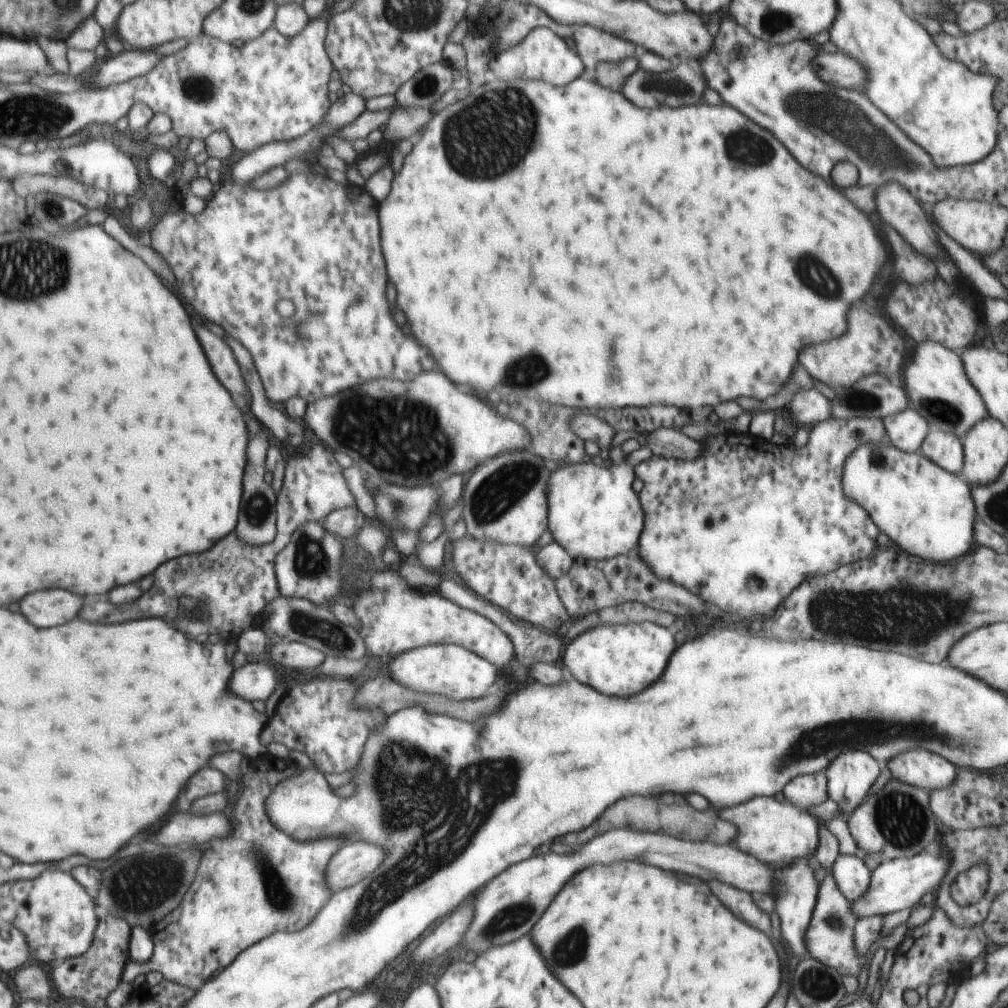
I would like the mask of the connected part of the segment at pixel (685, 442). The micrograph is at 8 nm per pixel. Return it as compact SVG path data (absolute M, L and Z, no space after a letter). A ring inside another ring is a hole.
M659 428L646 438L653 454L662 458L693 461L701 456L703 450L701 442L674 429Z

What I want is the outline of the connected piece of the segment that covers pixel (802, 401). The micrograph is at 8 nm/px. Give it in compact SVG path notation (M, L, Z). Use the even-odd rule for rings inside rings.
M814 388L796 392L791 400L787 410L800 427L809 429L816 423L831 418L829 400Z

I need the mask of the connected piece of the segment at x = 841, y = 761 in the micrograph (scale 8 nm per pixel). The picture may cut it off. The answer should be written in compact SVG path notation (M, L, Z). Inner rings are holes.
M850 750L850 752L842 752L841 755L836 755L826 767L824 771L827 776L827 791L830 799L834 800L844 811L844 818L849 819L846 814L851 815L853 810L864 801L868 800L868 792L876 779L881 774L882 765L874 760L866 751Z

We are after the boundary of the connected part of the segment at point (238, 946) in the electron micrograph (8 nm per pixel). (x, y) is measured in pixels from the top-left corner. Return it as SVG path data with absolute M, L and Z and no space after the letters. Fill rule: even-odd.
M264 754L262 758L262 762L250 766L250 770L242 776L242 792L238 791L238 800L228 808L233 831L210 842L210 848L206 848L201 856L194 882L184 900L181 900L182 904L151 928L153 955L148 962L130 960L130 968L126 968L126 982L132 983L139 974L158 971L164 979L198 989L206 979L229 967L242 951L248 950L259 940L277 932L294 932L309 925L316 912L331 899L334 891L327 888L325 870L334 851L348 841L340 838L297 841L288 833L276 829L267 817L265 798L281 780L301 770L290 759L270 758L270 754Z

